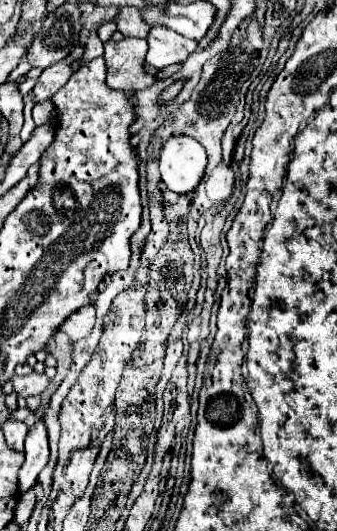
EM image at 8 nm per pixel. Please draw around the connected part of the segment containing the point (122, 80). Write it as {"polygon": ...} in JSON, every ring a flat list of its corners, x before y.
{"polygon":[[125,37,123,41,105,43,107,83,117,91,141,91,151,87,159,79,149,75,143,67,147,41,137,37]]}

